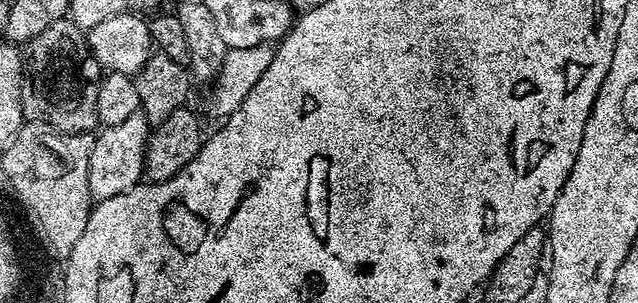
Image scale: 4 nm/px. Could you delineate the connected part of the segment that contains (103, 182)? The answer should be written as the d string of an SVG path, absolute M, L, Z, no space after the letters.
M137 110L131 113L130 117L124 118L119 125L102 126L96 132L87 172L90 200L110 199L123 194L124 191L130 191L142 182L145 169L145 146L149 140L150 130L151 125L144 111Z

